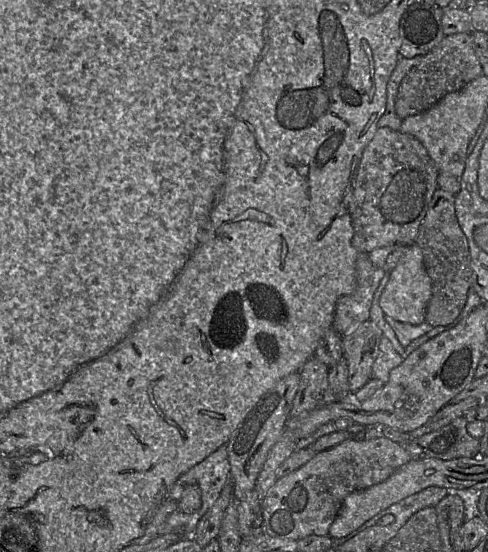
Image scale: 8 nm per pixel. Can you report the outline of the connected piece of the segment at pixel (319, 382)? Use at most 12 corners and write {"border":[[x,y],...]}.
{"border":[[314,356],[300,369],[290,418],[339,400],[329,367]]}

